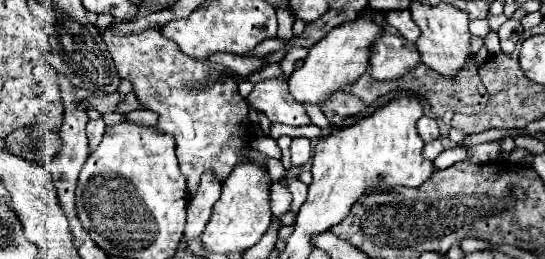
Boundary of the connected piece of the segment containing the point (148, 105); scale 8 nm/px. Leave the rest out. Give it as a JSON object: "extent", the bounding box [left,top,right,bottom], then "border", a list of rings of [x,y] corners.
{"extent":[102,25,250,195],"border":[[[108,25],[102,31],[102,39],[108,45],[120,79],[134,85],[134,93],[144,109],[158,113],[156,129],[176,139],[176,155],[180,171],[188,179],[190,195],[196,193],[204,173],[210,171],[216,179],[224,181],[238,163],[250,159],[248,103],[240,97],[232,75],[210,69],[206,61],[184,55],[176,41],[166,39],[156,29],[116,35],[112,25]]]}

